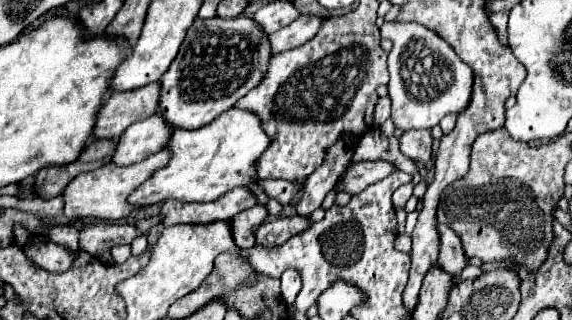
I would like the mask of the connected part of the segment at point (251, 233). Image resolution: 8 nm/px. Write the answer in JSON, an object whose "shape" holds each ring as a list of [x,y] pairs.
{"shape":[[[265,206],[247,208],[231,218],[231,234],[235,244],[255,244],[255,230],[267,218]]]}

